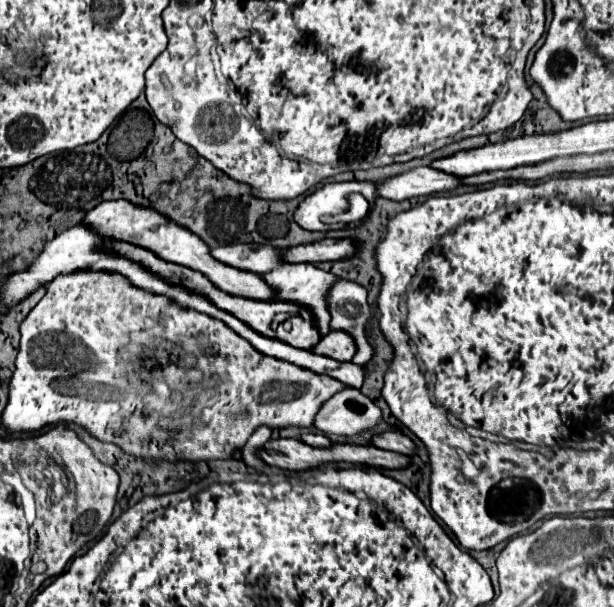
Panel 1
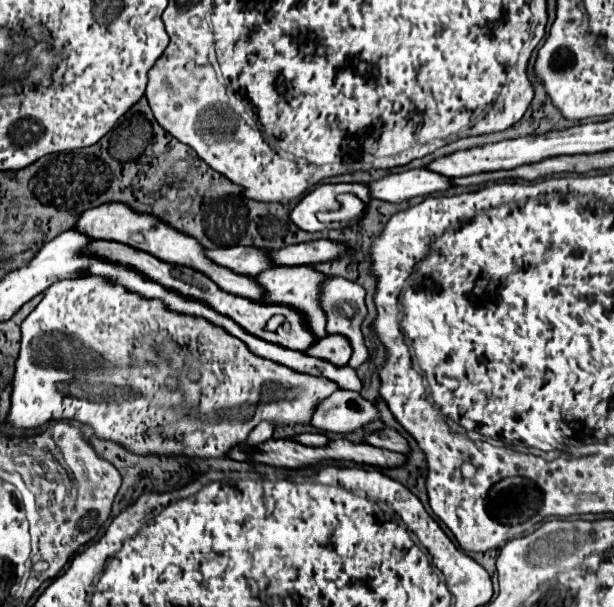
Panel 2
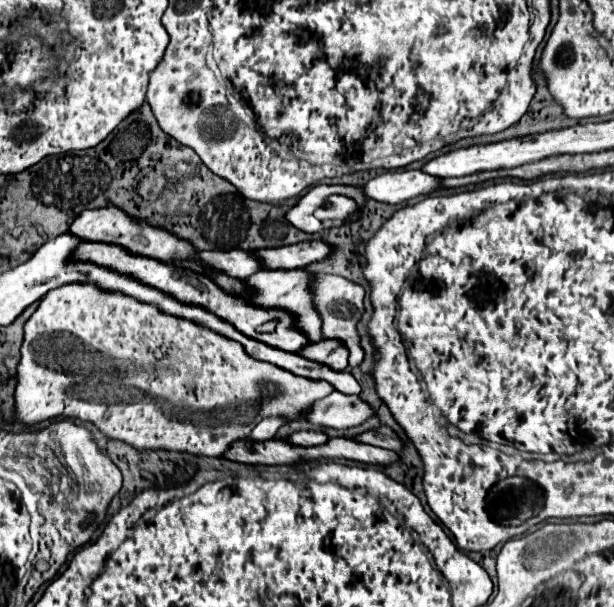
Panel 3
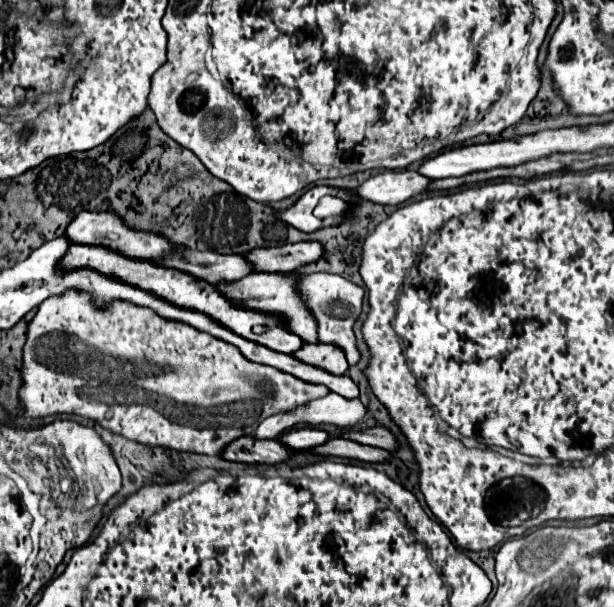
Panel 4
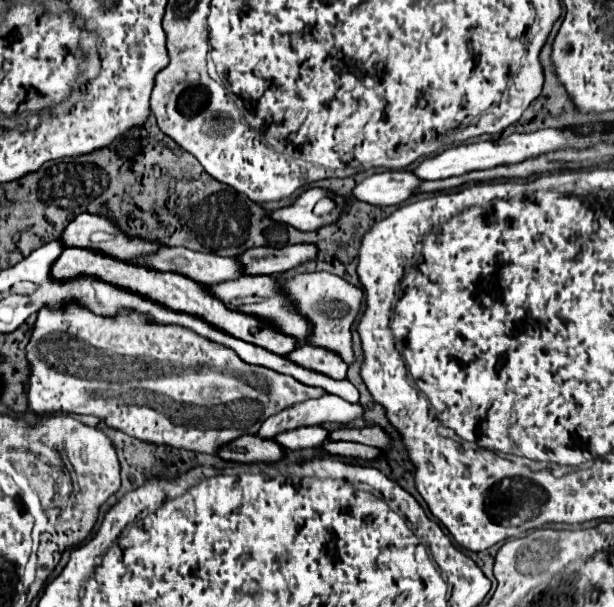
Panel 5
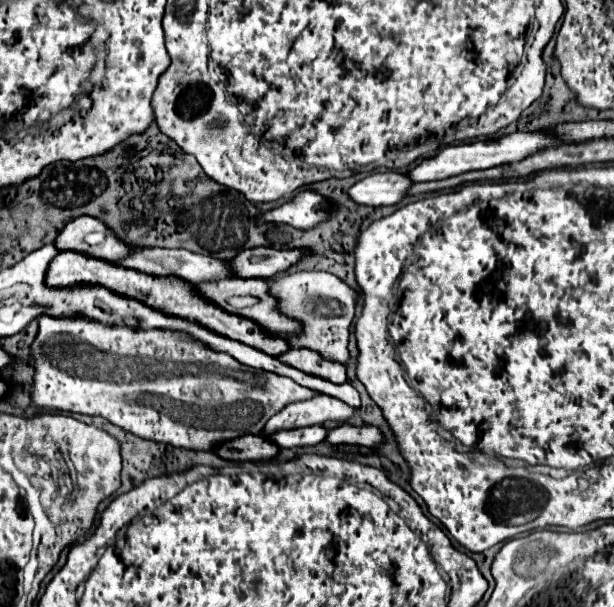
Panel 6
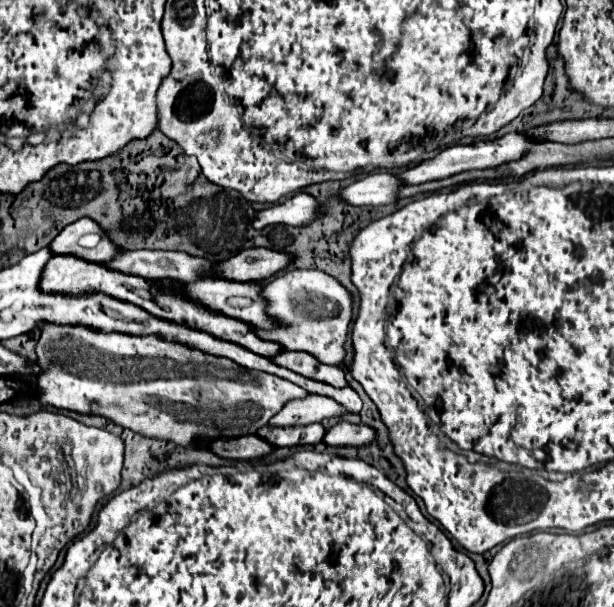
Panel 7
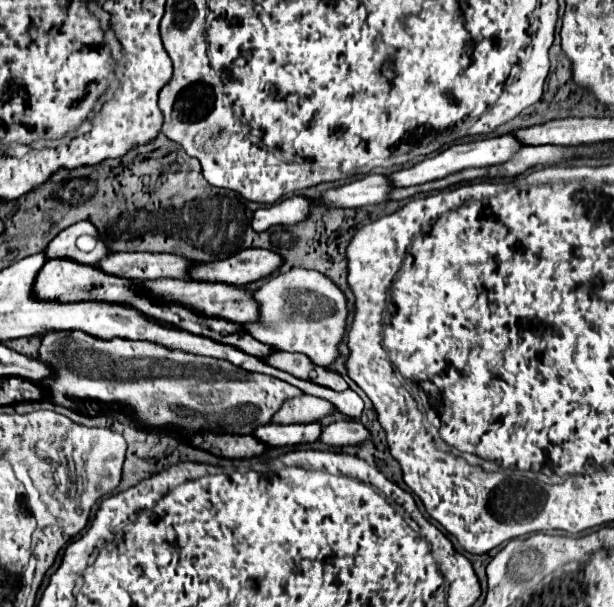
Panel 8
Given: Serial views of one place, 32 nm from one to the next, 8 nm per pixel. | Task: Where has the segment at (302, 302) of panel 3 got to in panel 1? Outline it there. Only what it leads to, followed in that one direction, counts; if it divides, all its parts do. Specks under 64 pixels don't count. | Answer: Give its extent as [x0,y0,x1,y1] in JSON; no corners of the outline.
[264,262,340,336]

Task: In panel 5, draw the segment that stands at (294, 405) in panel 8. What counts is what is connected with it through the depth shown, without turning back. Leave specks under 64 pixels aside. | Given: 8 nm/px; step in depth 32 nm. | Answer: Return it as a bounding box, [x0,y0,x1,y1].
[258,394,364,438]

